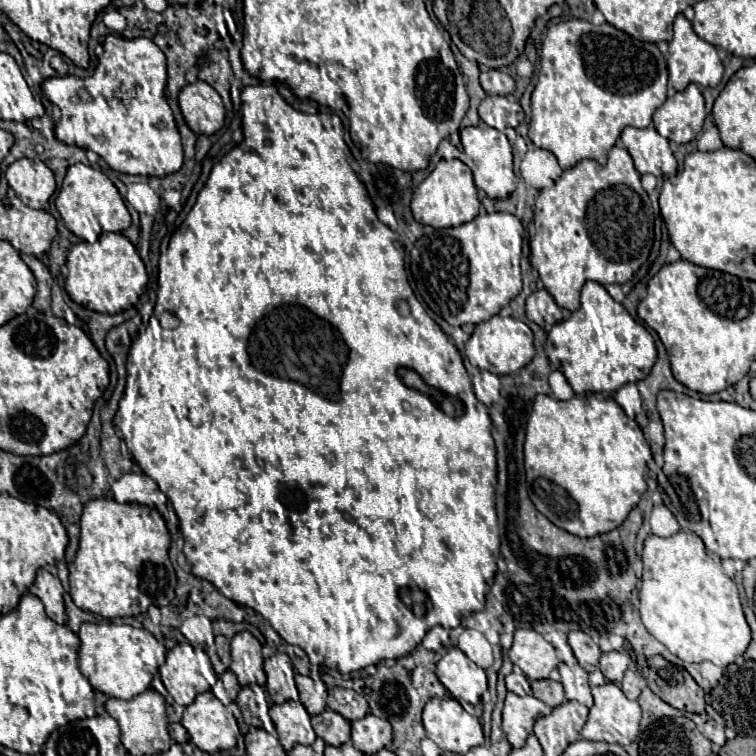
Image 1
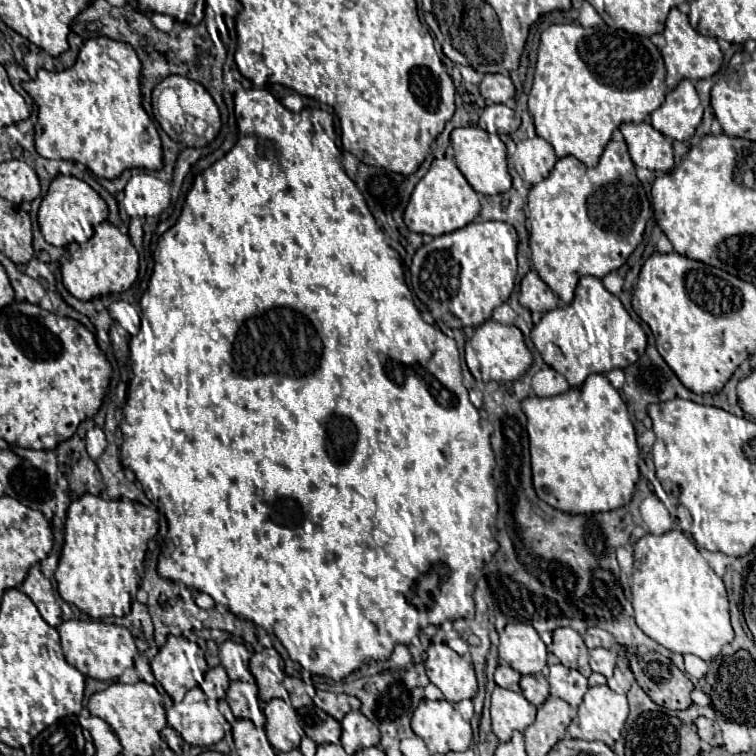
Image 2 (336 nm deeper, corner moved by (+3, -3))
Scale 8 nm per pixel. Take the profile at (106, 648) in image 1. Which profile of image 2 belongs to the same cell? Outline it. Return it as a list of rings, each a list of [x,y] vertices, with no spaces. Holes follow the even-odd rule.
[[[69,619],[57,627],[61,635],[61,647],[65,659],[77,667],[85,677],[93,677],[99,681],[119,681],[125,669],[131,669],[135,657],[139,655],[135,647],[135,639],[129,629],[101,620]]]

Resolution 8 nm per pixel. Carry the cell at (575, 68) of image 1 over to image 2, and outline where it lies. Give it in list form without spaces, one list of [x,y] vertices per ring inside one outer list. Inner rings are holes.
[[[577,23],[549,25],[541,33],[533,89],[528,97],[528,110],[535,121],[535,131],[553,145],[557,157],[573,155],[587,167],[595,167],[621,123],[643,123],[665,101],[665,65],[659,49],[649,37],[617,31],[607,25],[583,27]]]

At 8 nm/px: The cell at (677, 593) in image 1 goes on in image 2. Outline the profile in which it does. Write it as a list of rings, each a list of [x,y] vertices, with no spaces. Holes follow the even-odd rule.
[[[675,529],[663,535],[645,535],[635,543],[635,565],[631,575],[631,593],[633,593],[633,609],[639,629],[667,647],[673,653],[687,655],[693,653],[703,661],[715,659],[725,645],[733,641],[733,627],[729,621],[729,601],[723,579],[715,575],[709,563],[699,553],[693,539],[689,539],[683,531]]]

